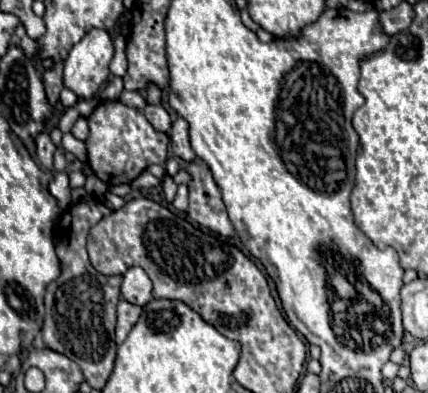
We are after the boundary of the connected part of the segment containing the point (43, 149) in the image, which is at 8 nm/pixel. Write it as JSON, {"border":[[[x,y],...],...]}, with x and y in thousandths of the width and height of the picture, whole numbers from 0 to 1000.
{"border":[[[107,333],[93,338],[93,349],[84,354],[84,394],[89,394],[89,410],[98,415],[98,425],[126,430],[126,389],[131,389],[131,369],[121,364],[117,344]]]}

